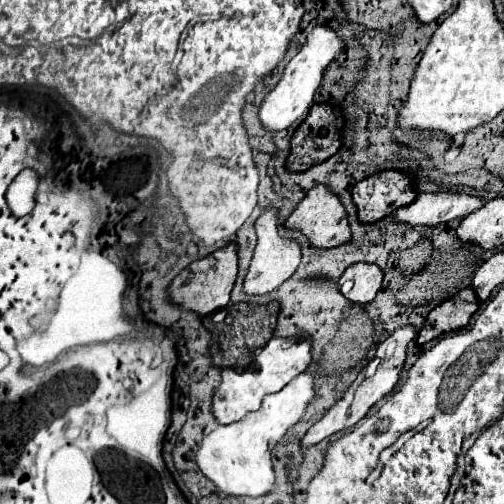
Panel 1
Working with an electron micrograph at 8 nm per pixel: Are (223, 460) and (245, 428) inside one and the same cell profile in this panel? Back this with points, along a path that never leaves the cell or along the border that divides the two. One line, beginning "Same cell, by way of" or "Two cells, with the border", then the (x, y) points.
Same cell, by way of (239, 440)

